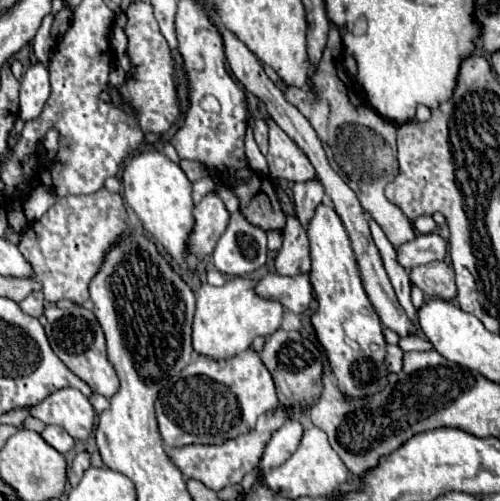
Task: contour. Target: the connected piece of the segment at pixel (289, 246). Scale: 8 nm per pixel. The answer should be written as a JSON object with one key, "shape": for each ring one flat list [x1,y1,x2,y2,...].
{"shape":[[286,217,284,243,276,255,276,273,280,275,302,275,310,271,308,237,296,217]]}

